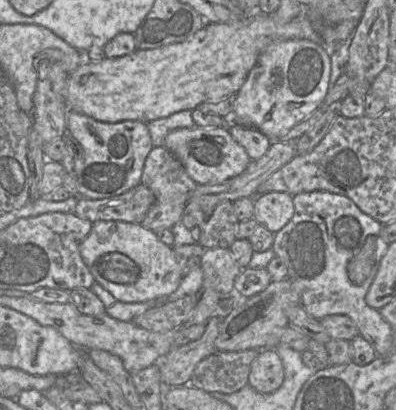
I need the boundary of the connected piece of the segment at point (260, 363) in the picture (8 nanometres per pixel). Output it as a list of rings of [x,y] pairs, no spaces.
[[[262,349],[252,362],[248,383],[260,393],[276,391],[284,381],[284,367],[274,349]]]

